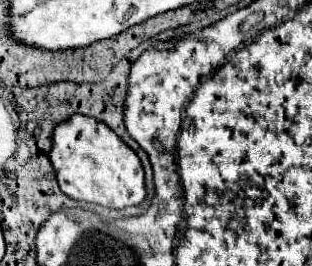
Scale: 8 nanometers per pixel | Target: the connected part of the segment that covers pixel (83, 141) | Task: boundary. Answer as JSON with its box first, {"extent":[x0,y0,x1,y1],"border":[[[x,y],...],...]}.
{"extent":[50,114,146,210],"border":[[[76,114],[56,126],[52,140],[50,162],[56,170],[60,190],[68,198],[114,210],[140,206],[146,200],[144,168],[140,158],[104,122]]]}

